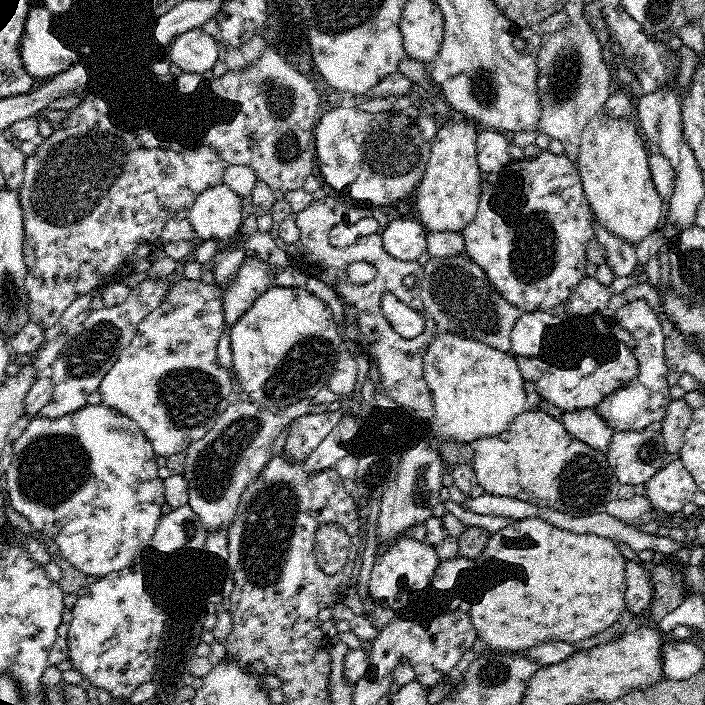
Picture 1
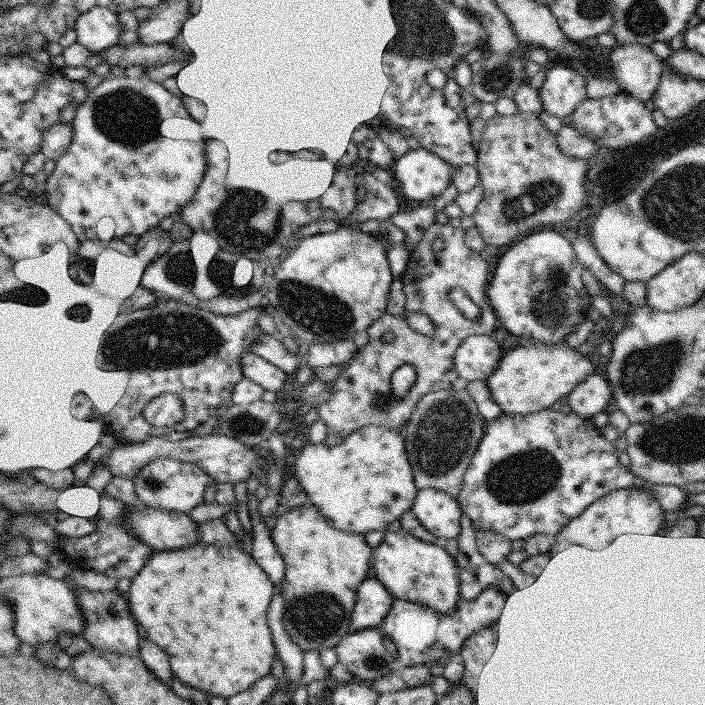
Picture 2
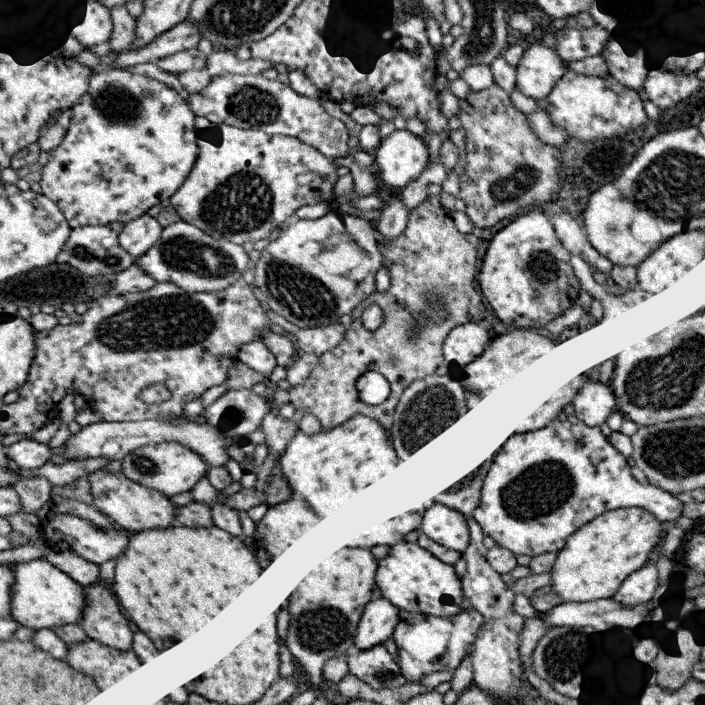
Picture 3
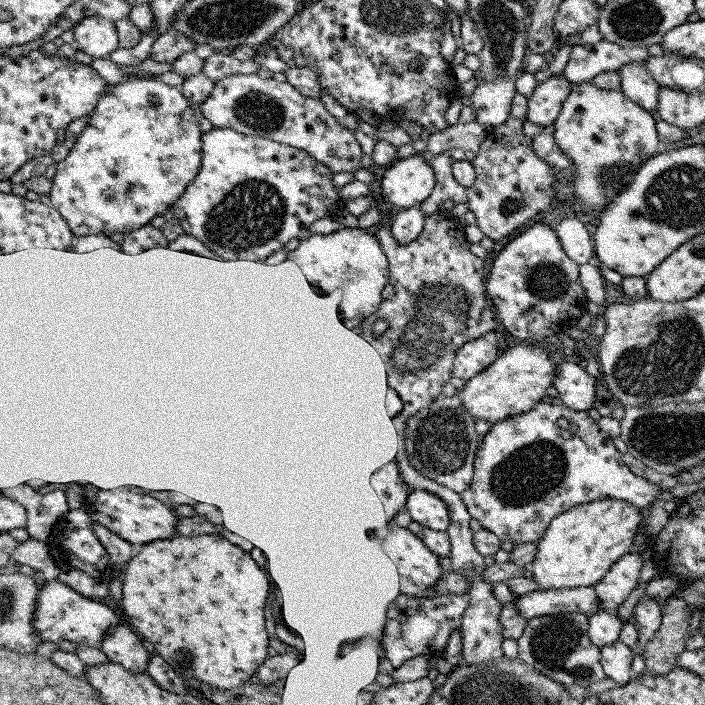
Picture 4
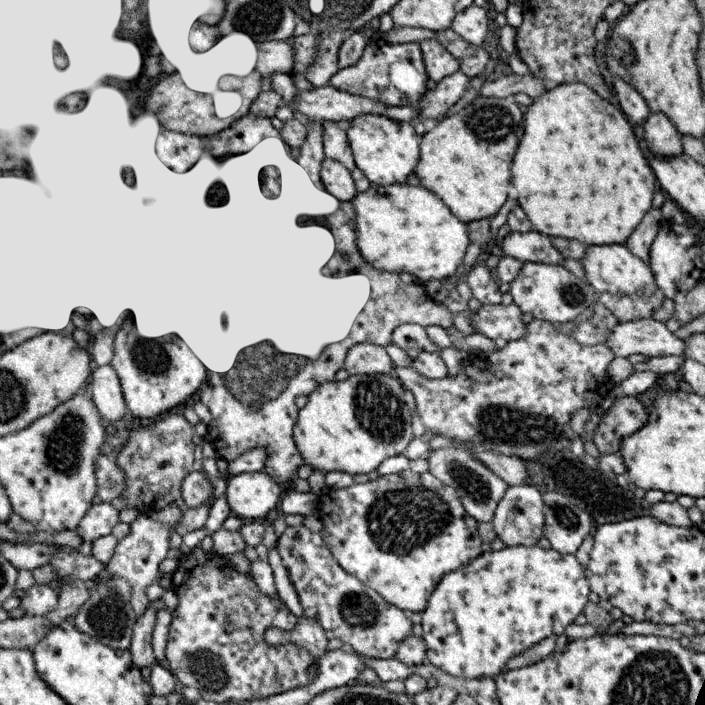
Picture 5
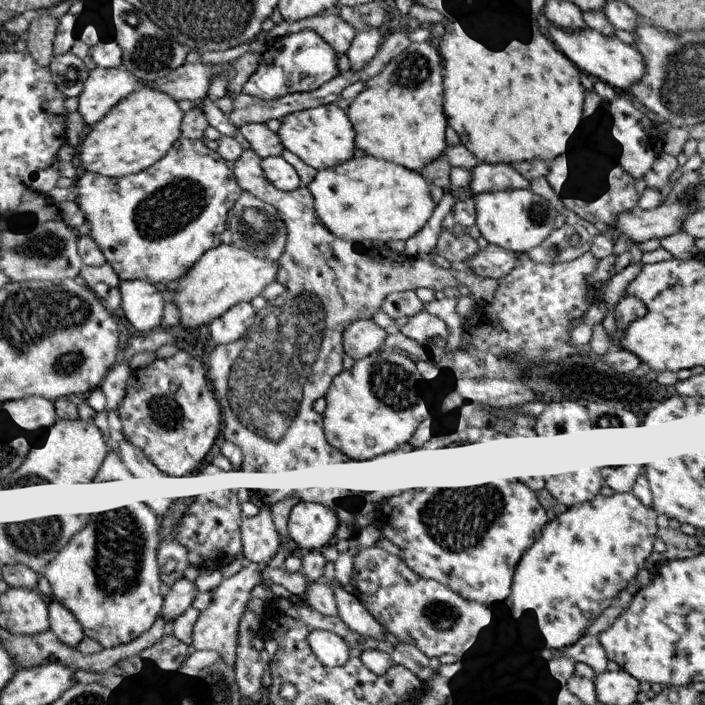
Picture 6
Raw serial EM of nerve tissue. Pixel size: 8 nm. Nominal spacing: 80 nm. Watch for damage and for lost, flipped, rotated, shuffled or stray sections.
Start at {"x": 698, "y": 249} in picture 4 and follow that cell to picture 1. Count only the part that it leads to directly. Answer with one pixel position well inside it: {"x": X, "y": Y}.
{"x": 422, "y": 27}

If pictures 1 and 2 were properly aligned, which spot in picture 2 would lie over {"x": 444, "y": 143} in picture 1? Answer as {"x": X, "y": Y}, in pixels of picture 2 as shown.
{"x": 581, "y": 356}

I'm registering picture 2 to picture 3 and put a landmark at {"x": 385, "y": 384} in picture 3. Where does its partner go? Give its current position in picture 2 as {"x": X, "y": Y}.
{"x": 396, "y": 399}

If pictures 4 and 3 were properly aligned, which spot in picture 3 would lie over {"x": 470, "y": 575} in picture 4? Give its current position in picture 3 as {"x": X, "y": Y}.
{"x": 481, "y": 589}

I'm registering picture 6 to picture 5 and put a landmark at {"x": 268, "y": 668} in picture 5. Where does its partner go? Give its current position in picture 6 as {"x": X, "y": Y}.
{"x": 379, "y": 692}

